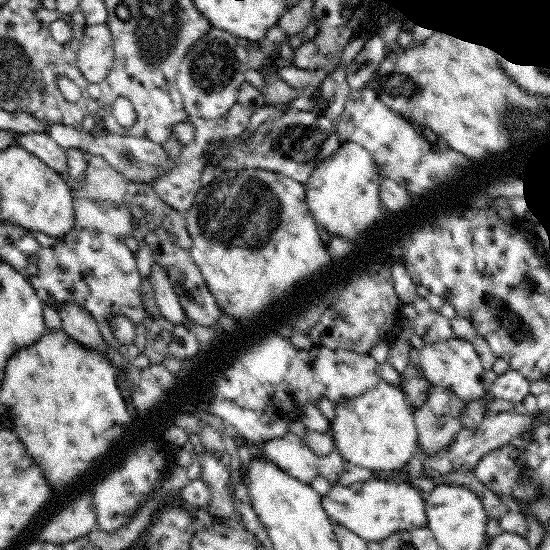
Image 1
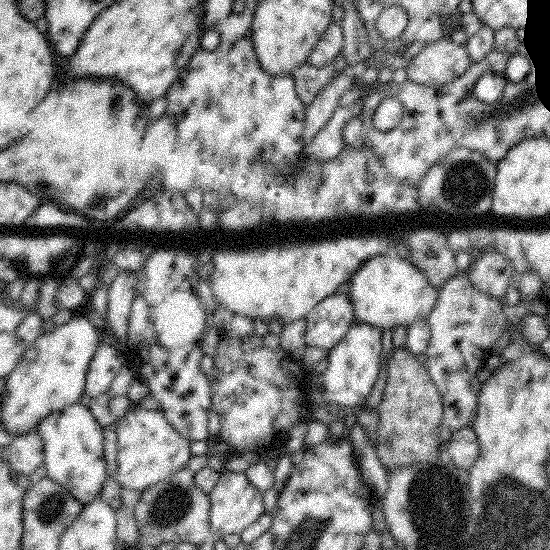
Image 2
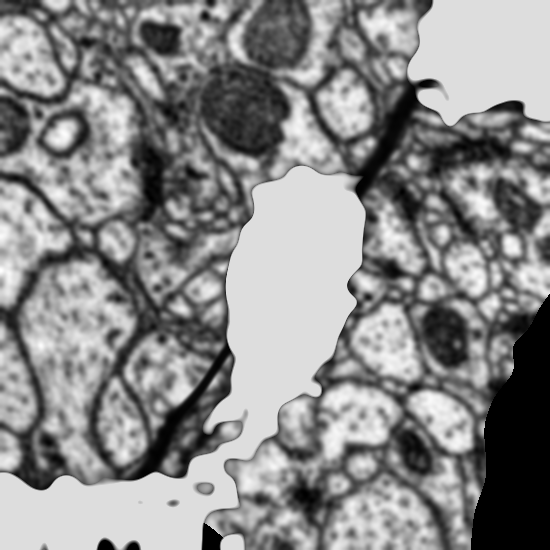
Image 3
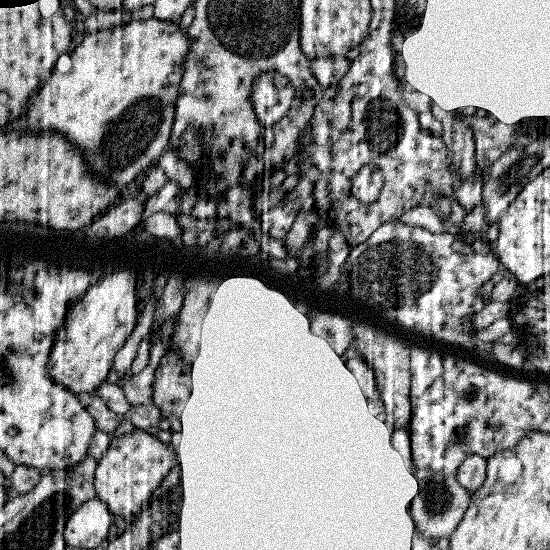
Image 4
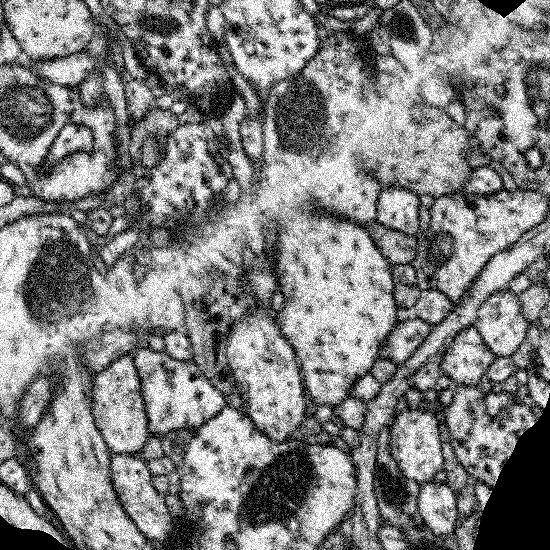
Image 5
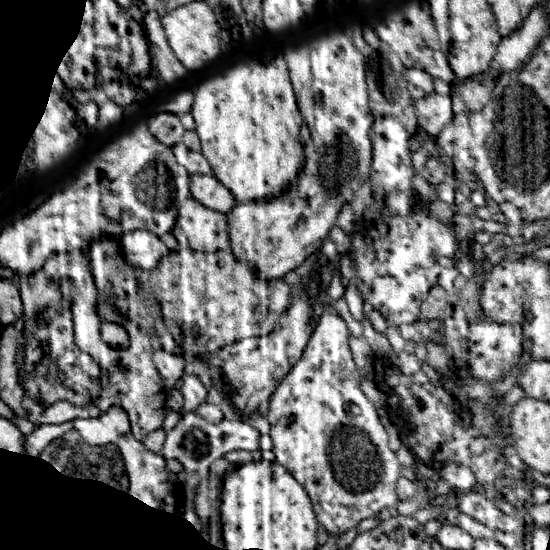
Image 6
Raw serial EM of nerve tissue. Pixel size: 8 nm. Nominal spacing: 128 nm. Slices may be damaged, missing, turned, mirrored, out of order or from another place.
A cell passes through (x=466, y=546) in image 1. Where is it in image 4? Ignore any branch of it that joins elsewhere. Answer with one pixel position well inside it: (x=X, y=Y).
(x=90, y=527)

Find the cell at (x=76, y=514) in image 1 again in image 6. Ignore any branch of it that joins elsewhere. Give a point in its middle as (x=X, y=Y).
(x=467, y=35)

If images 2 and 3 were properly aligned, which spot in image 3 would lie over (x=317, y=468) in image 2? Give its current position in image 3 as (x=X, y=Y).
(x=448, y=181)

